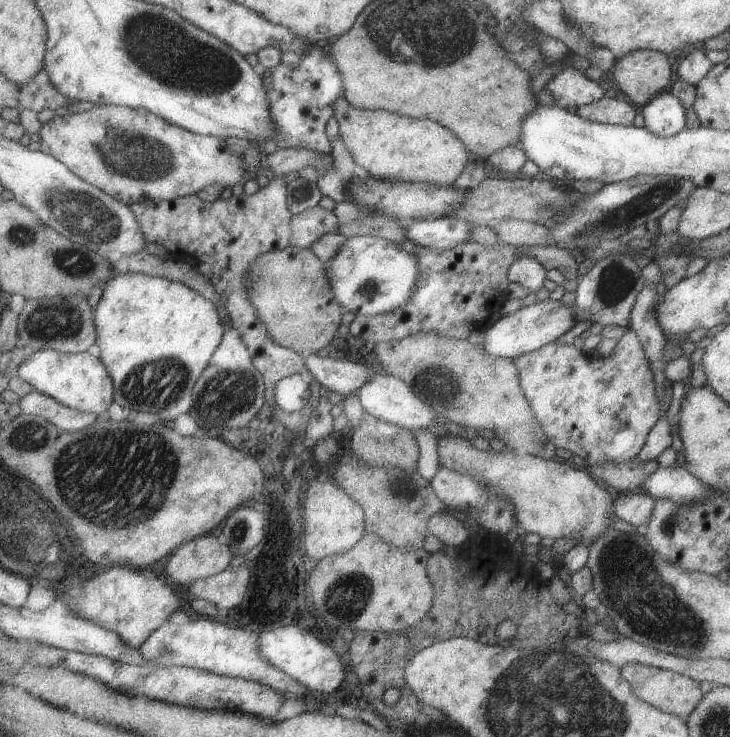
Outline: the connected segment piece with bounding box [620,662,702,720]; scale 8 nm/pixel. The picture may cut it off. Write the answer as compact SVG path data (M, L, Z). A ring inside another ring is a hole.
M637 662L621 666L620 675L631 686L631 692L639 700L651 704L651 706L661 710L661 712L674 714L675 716L682 717L684 720L691 714L691 710L697 706L702 696L701 690L699 690L699 683L691 680L691 678Z

